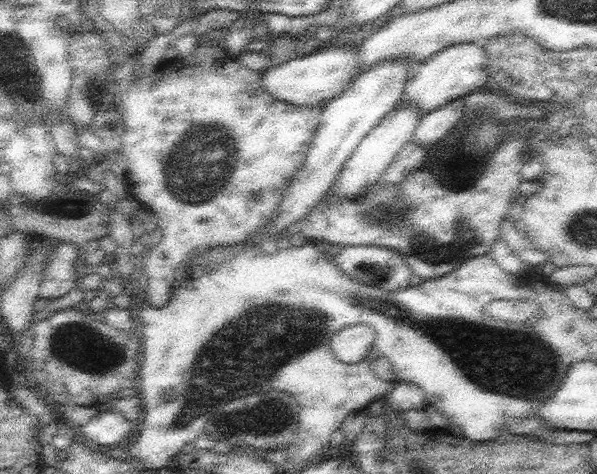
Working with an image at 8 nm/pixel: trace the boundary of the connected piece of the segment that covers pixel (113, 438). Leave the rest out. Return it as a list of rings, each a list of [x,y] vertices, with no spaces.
[[[112,408],[91,418],[83,427],[83,433],[96,445],[109,445],[112,448],[117,443],[127,440],[131,435],[132,426],[133,424],[119,411]]]

